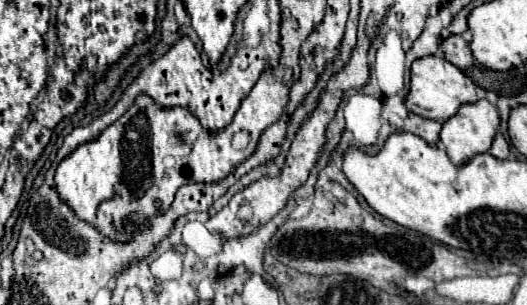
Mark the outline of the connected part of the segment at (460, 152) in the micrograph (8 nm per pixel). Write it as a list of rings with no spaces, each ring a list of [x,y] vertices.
[[[479,99],[475,103],[463,103],[463,107],[459,107],[459,111],[451,119],[443,121],[443,127],[441,127],[441,143],[443,143],[451,163],[463,165],[473,155],[489,151],[491,141],[499,129],[499,121],[501,119],[499,119],[497,107],[493,103],[489,103],[487,99]]]

